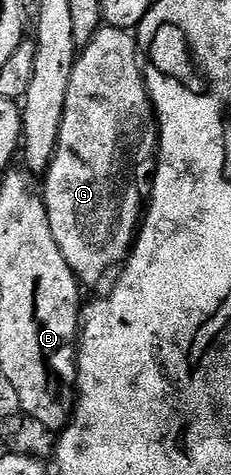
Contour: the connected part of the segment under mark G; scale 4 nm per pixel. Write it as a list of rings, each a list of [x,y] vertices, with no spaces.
[[[102,26],[94,34],[89,44],[79,49],[76,57],[76,65],[70,74],[70,90],[66,90],[66,110],[62,114],[62,126],[58,134],[56,153],[50,162],[48,171],[42,176],[42,195],[46,214],[50,218],[50,230],[54,230],[54,242],[58,242],[58,250],[62,250],[62,258],[70,266],[70,270],[76,275],[81,285],[96,284],[108,271],[119,269],[127,260],[130,245],[140,227],[140,222],[146,207],[146,185],[151,181],[156,162],[156,150],[158,147],[158,125],[156,122],[156,110],[152,107],[152,99],[148,88],[144,85],[144,69],[142,56],[138,51],[138,40],[131,31],[123,28],[109,28]]]

